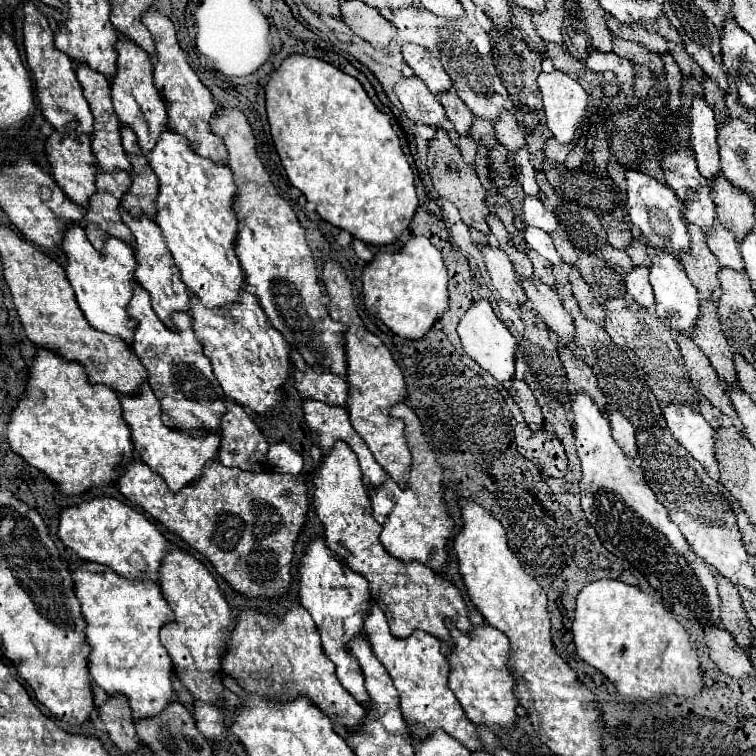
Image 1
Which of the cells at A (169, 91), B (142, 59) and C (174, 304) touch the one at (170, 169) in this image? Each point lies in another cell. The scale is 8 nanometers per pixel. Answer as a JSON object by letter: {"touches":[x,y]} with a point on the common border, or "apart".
{"A":{"touches":[193,148]},"B":{"touches":[157,140]},"C":{"touches":[171,255]}}

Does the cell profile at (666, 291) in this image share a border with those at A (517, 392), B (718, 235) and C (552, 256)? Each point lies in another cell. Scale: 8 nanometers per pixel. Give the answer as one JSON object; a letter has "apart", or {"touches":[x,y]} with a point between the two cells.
{"A":"apart","B":"apart","C":"apart"}

